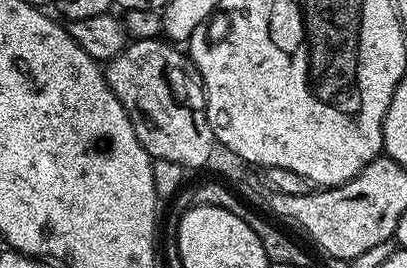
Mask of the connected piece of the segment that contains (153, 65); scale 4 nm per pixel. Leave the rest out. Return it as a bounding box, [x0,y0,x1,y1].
[105,37,217,171]

